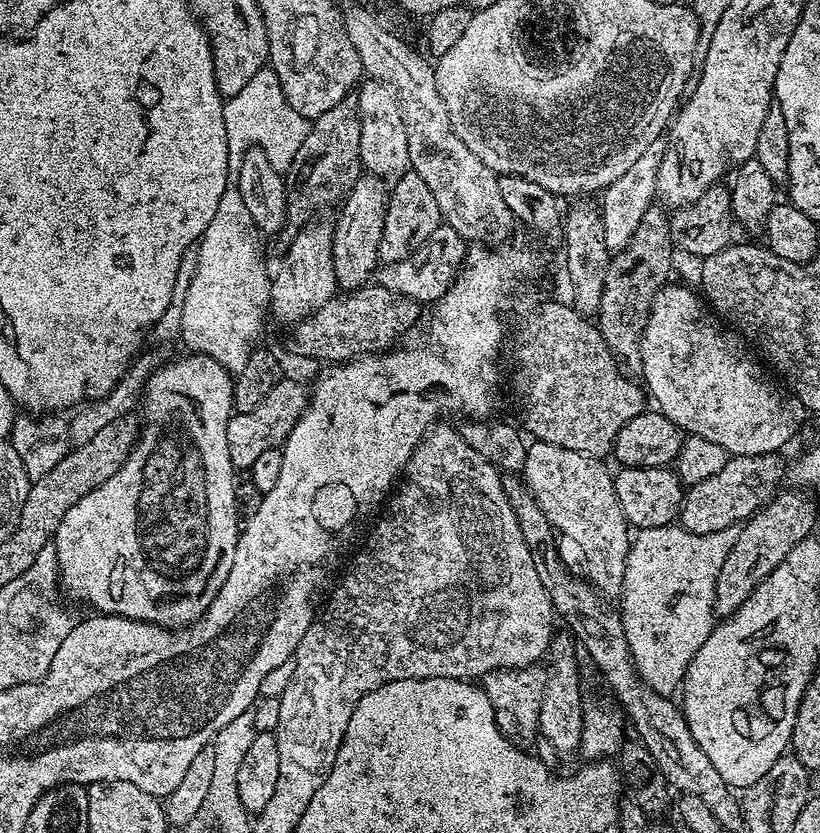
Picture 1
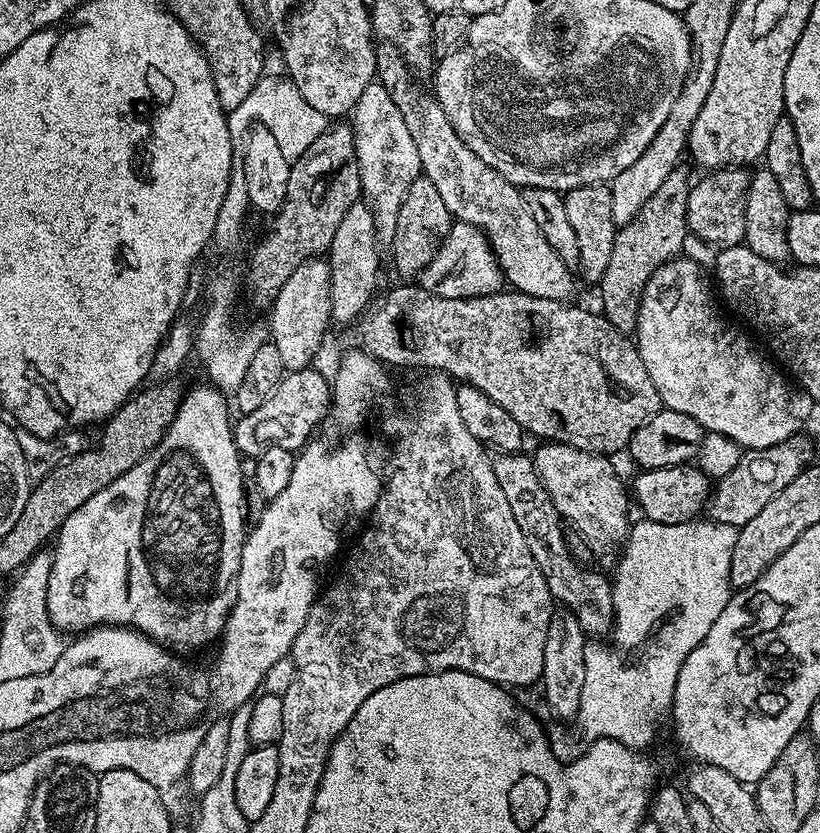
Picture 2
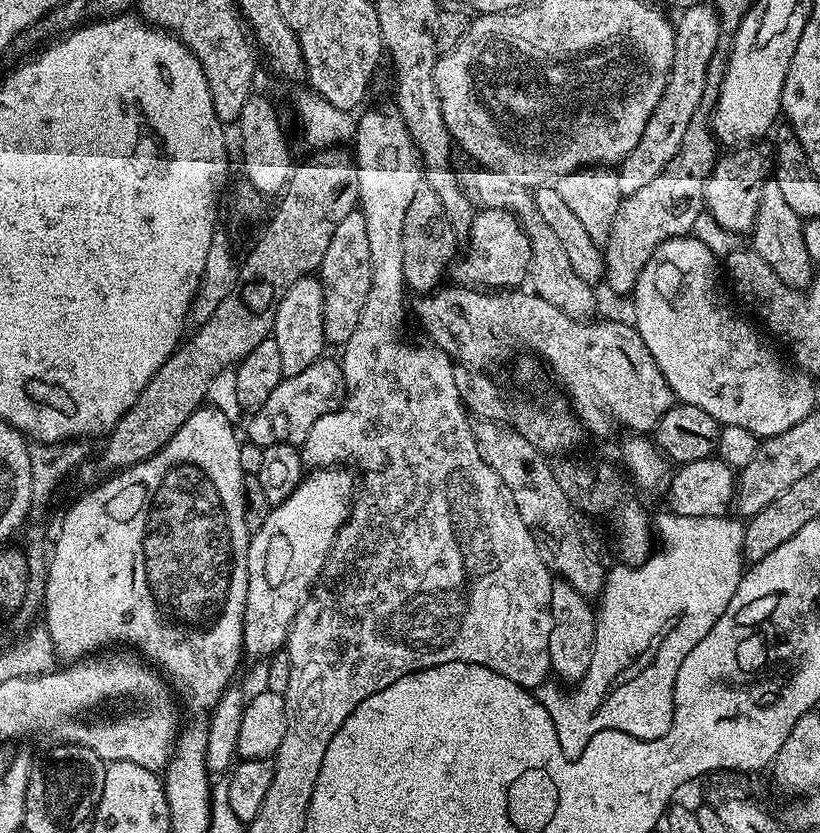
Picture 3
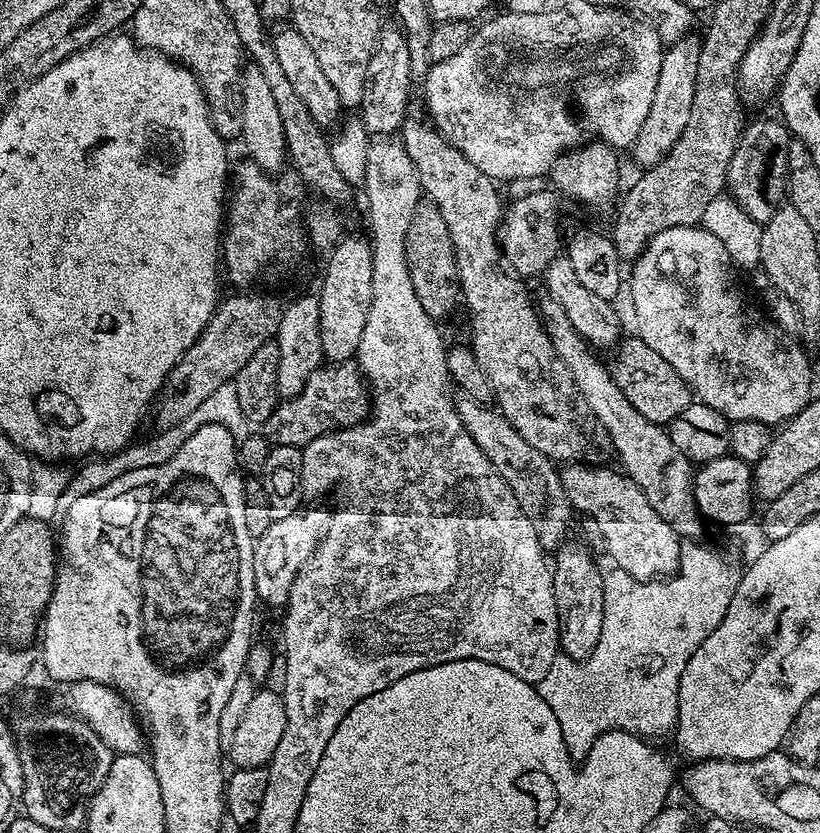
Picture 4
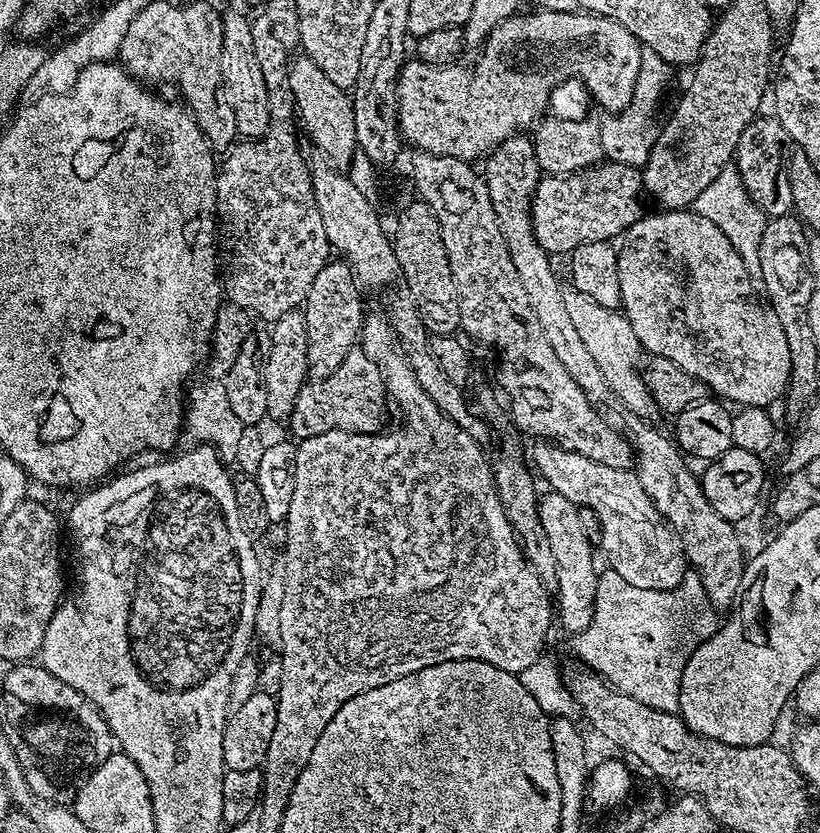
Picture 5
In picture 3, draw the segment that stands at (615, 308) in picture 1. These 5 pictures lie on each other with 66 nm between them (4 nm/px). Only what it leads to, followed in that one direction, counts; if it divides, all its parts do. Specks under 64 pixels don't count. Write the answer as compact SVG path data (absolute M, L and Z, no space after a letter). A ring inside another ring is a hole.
M696 112L678 154L674 154L666 170L654 182L642 186L642 190L621 199L618 214L614 214L614 230L610 230L608 243L602 248L610 291L620 296L635 293L638 274L642 274L642 266L650 262L654 252L668 240L693 231L695 219L705 211L704 187L718 159L716 148L718 141L712 135L709 113Z

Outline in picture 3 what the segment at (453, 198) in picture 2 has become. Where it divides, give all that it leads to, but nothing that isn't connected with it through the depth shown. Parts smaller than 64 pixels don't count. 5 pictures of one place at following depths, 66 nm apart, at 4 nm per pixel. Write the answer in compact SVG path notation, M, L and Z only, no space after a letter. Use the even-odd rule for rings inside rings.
M476 170L468 176L466 188L477 201L484 203L488 210L507 210L518 214L522 221L522 227L528 234L528 241L532 243L532 263L530 265L530 288L537 296L542 297L550 306L558 306L562 314L566 314L575 320L587 321L588 316L596 308L596 296L593 285L588 284L578 274L574 274L574 266L570 266L570 258L566 258L566 250L562 250L562 242L542 222L542 218L536 213L536 206L529 189L510 182L505 176L499 176L491 170Z

